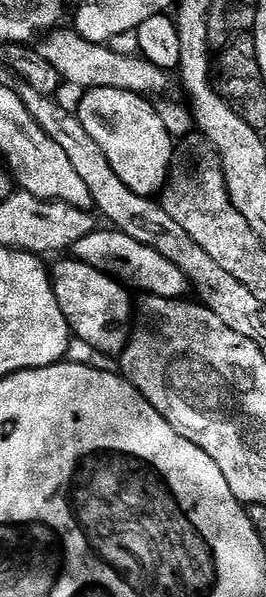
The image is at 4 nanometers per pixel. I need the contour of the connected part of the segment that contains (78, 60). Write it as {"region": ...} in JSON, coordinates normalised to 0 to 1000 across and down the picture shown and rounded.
{"region":[[[214,47],[192,52],[147,72],[143,82],[154,94],[203,112],[203,121],[218,121],[218,127],[252,142],[259,137],[271,144],[316,144],[320,152],[353,147],[429,147],[530,161],[602,157],[628,147],[635,126],[579,107],[564,107],[545,97],[492,97],[481,90],[447,90],[444,85],[421,84],[436,80],[417,75],[327,70],[282,49],[241,49]]]}

